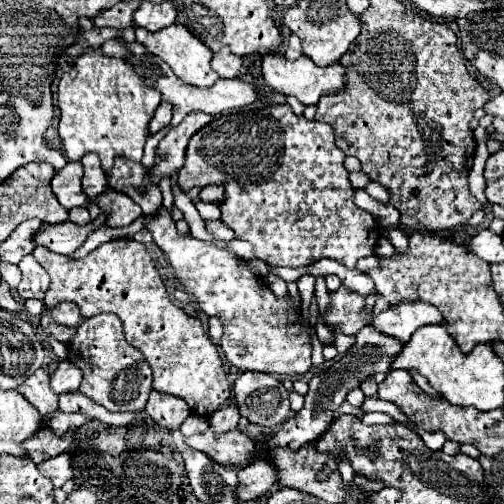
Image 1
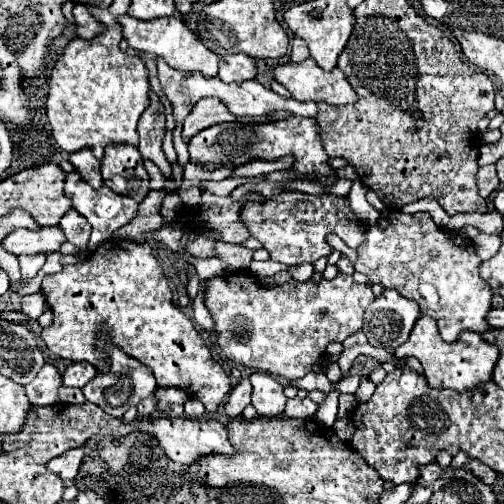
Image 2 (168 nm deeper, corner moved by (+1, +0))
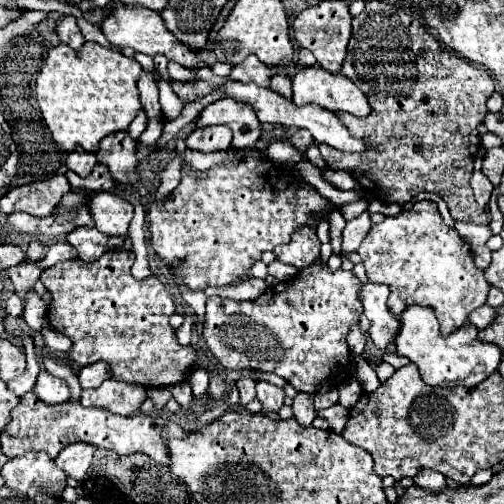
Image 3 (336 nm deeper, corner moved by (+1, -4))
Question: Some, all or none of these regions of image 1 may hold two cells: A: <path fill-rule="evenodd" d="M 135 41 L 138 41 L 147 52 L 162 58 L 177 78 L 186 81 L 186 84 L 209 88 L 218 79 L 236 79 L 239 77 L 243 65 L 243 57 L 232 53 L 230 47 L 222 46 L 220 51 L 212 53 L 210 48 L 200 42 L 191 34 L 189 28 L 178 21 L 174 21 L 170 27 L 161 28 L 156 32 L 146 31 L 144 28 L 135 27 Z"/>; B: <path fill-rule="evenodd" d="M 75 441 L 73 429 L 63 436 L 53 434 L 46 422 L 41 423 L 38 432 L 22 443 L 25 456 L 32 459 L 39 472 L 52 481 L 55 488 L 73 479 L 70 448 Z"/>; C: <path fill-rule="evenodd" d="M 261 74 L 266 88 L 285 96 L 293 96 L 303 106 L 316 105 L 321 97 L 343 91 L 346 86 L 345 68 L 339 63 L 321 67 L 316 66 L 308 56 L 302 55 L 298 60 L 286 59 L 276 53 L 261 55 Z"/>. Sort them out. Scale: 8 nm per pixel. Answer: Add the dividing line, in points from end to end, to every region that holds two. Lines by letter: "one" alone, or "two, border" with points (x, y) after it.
A: two, border (213, 53), (210, 66), (220, 78)
B: two, border (69, 452), (62, 452), (48, 457), (37, 465)
C: one

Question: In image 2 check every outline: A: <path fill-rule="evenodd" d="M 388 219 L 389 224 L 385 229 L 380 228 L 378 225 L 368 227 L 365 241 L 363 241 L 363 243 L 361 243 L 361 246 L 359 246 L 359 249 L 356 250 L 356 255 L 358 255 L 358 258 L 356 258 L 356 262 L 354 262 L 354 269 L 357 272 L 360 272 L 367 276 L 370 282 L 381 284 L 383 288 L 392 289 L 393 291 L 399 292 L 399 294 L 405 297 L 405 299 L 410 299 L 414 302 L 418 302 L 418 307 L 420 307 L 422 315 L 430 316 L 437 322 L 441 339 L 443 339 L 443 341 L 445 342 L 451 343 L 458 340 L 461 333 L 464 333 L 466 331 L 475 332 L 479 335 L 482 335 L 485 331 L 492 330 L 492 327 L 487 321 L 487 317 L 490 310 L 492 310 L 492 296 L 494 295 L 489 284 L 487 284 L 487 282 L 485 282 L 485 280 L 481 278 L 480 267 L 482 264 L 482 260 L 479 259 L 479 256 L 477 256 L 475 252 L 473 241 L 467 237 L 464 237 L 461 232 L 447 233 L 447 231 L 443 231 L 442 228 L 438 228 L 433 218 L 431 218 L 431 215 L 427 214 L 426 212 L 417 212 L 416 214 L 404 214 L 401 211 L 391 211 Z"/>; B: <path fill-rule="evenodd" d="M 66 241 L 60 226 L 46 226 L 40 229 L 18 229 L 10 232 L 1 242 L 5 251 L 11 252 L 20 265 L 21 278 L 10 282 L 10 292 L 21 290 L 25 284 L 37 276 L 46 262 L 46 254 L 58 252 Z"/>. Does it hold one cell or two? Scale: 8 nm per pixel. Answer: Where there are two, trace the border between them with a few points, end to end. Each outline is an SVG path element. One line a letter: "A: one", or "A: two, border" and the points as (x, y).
A: one
B: two, border (45, 254), (42, 252), (22, 254), (17, 258)

